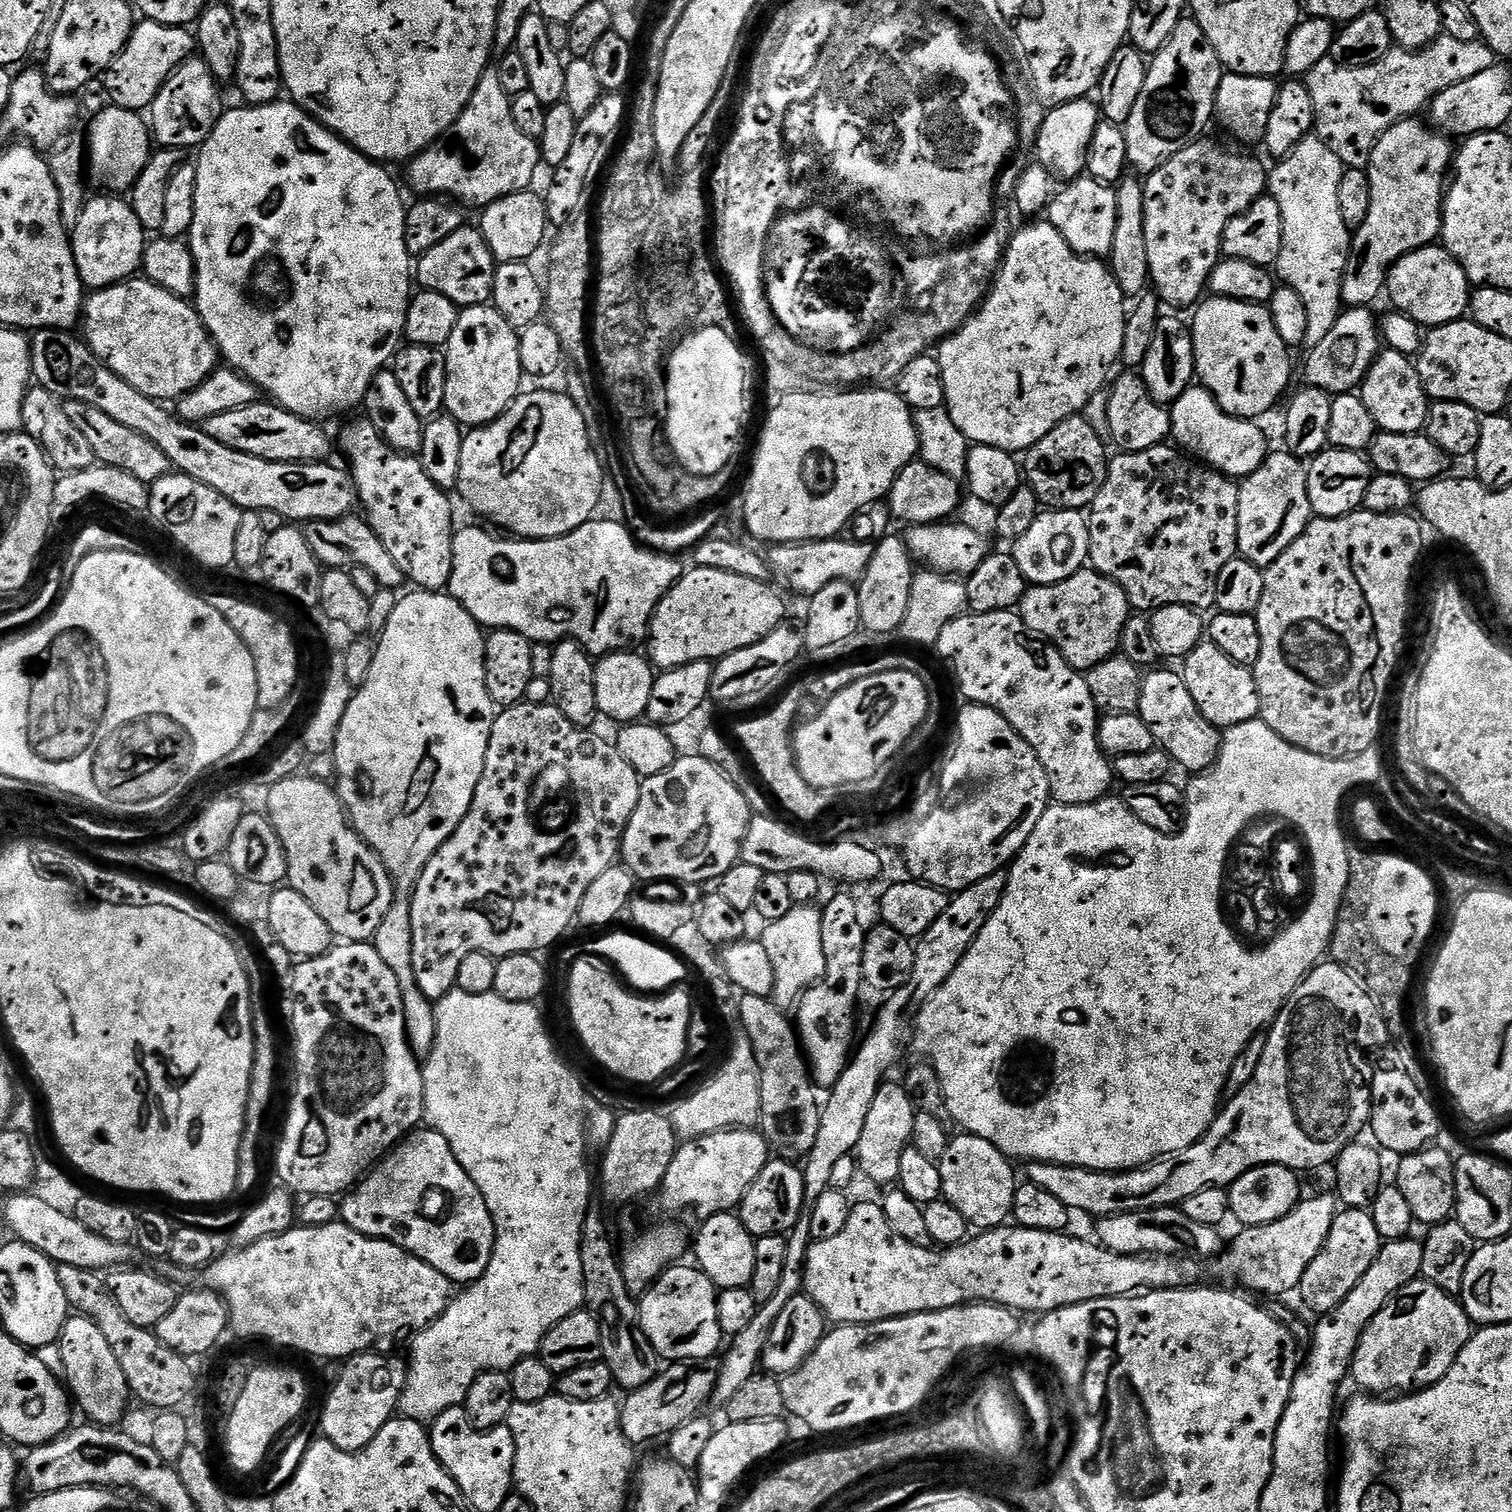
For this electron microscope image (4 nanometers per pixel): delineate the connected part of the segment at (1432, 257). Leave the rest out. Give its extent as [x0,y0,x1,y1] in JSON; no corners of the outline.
[1386,246,1470,330]

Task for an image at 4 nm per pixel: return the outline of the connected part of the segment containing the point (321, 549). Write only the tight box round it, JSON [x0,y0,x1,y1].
[302,514,406,589]

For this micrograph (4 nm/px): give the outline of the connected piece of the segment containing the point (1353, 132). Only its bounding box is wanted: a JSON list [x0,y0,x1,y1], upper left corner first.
[1306,34,1498,169]

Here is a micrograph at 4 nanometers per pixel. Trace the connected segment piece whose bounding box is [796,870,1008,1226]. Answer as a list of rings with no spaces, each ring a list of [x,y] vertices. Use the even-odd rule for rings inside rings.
[[[1001,870],[982,878],[978,882],[974,882],[974,886],[963,888],[961,892],[955,893],[949,899],[946,910],[942,910],[942,918],[938,918],[938,922],[934,922],[934,926],[930,926],[930,930],[926,930],[926,934],[915,941],[914,970],[910,970],[910,978],[898,991],[891,993],[885,999],[888,1001],[881,1006],[880,1013],[877,1014],[876,1021],[872,1024],[872,1033],[865,1038],[864,1042],[862,1040],[859,1043],[854,1055],[849,1059],[842,1078],[838,1078],[836,1085],[827,1093],[828,1101],[826,1099],[823,1101],[820,1109],[817,1137],[814,1140],[814,1146],[811,1147],[808,1155],[804,1158],[806,1164],[803,1163],[802,1166],[804,1173],[803,1204],[802,1213],[799,1214],[796,1224],[804,1224],[804,1216],[808,1216],[808,1225],[811,1225],[811,1215],[814,1214],[815,1203],[831,1187],[830,1177],[835,1163],[840,1158],[849,1156],[855,1151],[862,1136],[863,1127],[866,1126],[866,1118],[870,1115],[870,1106],[874,1103],[874,1094],[878,1094],[880,1085],[885,1083],[887,1076],[884,1075],[903,1058],[904,1047],[907,1044],[909,1047],[914,1036],[914,1021],[917,1014],[920,1013],[920,1008],[944,985],[946,978],[950,978],[950,974],[954,974],[954,970],[958,970],[958,962],[962,962],[966,950],[970,950],[970,946],[974,942],[974,938],[978,938],[982,926],[986,926],[988,916],[994,914],[994,910],[998,910],[1007,885],[1008,873]]]

